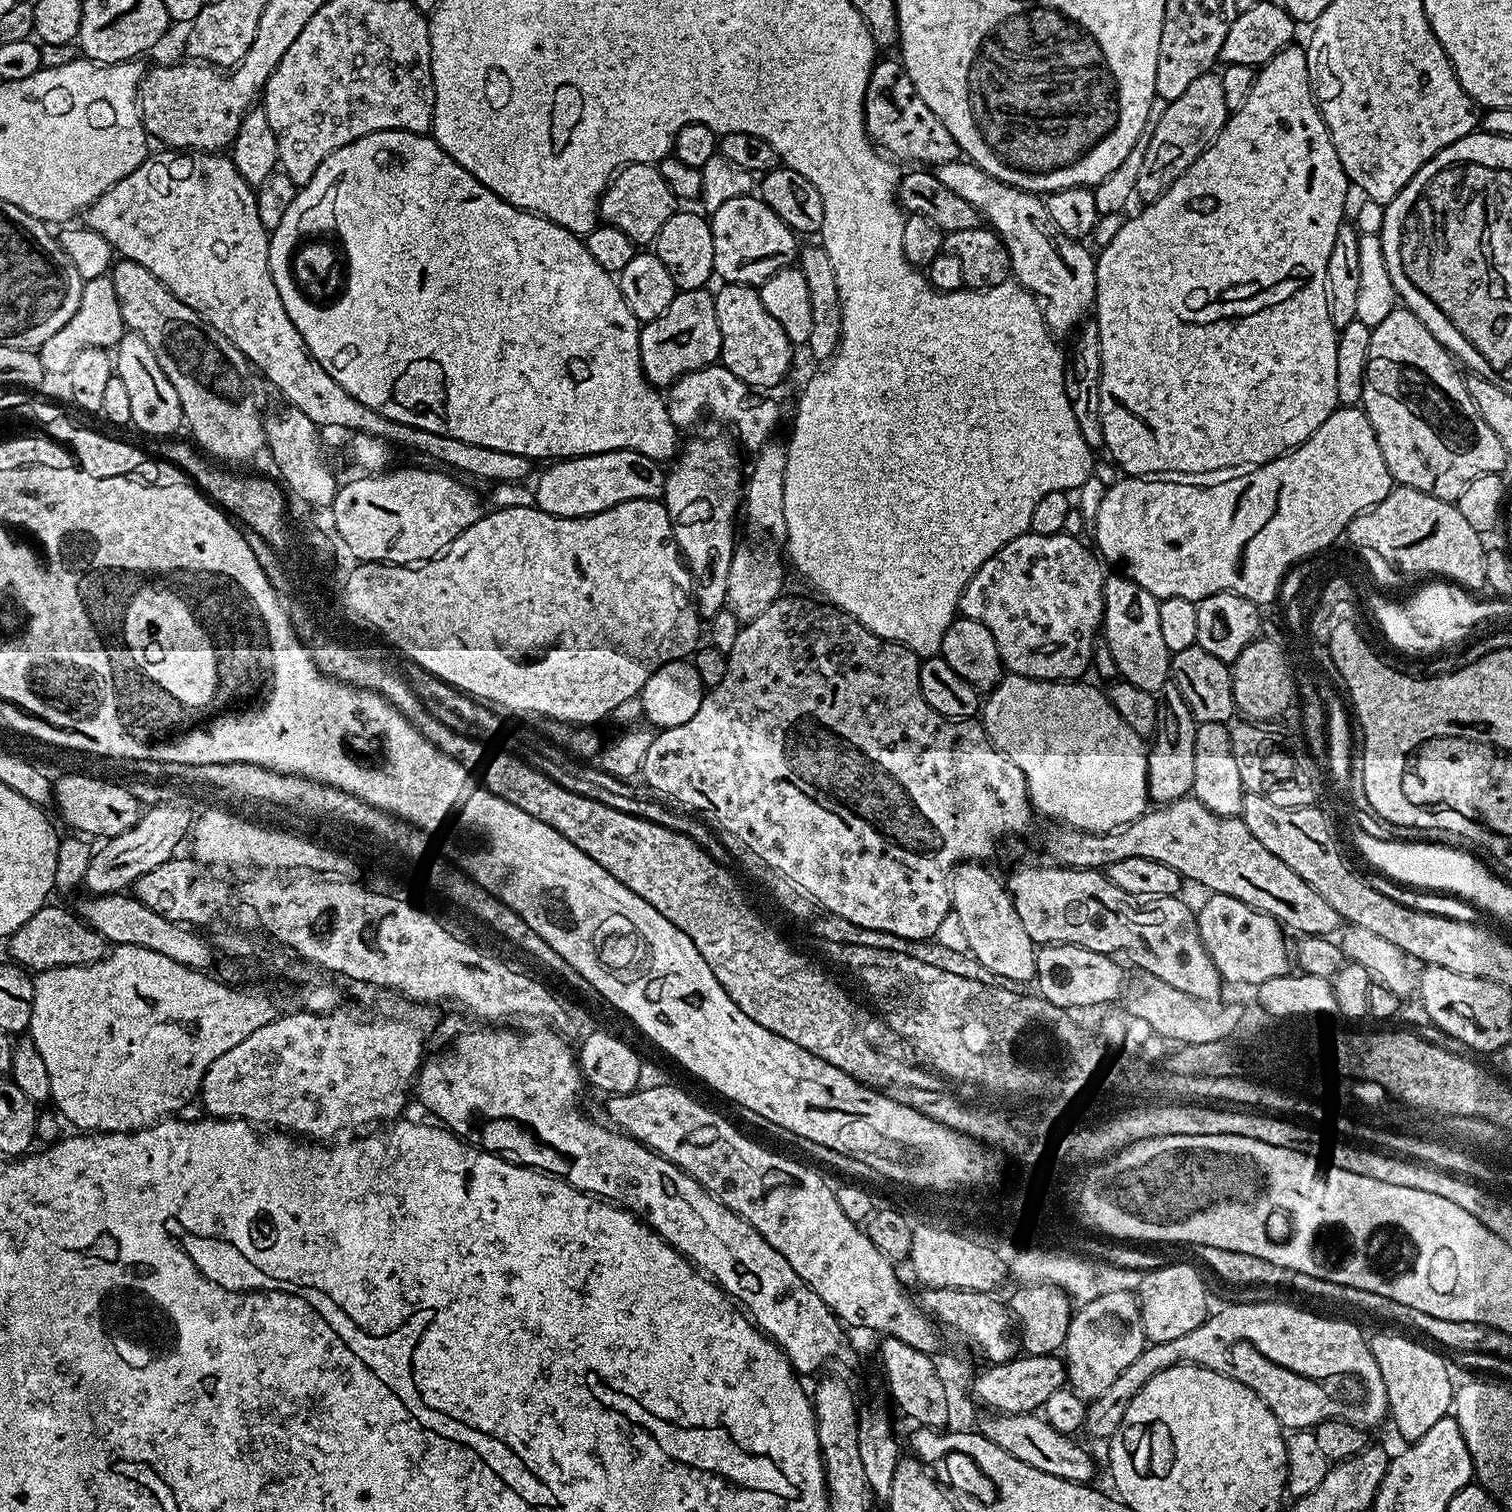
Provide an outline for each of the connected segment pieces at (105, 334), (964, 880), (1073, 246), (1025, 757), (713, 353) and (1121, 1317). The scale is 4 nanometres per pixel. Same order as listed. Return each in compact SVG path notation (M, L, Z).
M111 275L84 281L78 310L74 310L70 322L66 322L66 326L62 326L62 330L56 331L51 338L46 338L46 342L42 342L39 346L38 355L45 373L67 373L74 358L77 358L78 354L88 347L115 349L125 331L122 310L118 310L118 294L114 294L114 282Z
M962 862L953 869L949 879L952 892L952 909L963 930L966 948L973 958L988 970L1011 978L1012 980L1029 983L1036 975L1036 945L1022 926L1018 912L1014 910L1012 896L1009 895L1005 883L1000 881L980 862Z
M952 160L948 164L938 164L935 165L934 173L943 186L952 190L954 194L958 194L963 201L968 202L974 210L980 213L983 223L1000 235L1000 241L1004 243L1008 251L1012 267L1011 275L1015 283L1023 286L1027 292L1032 293L1039 300L1049 332L1053 334L1075 333L1085 323L1084 315L1087 312L1089 315L1096 303L1096 256L1088 253L1081 241L1071 240L1069 236L1058 230L1058 226L1054 226L1054 218L1050 218L1043 199L1037 193L1023 192L1020 188L1010 186L986 174L986 170L976 167L971 162Z
M1005 675L1000 683L987 693L986 699L982 704L982 723L984 729L988 732L988 737L992 740L992 745L999 748L1001 752L1006 753L1010 762L1022 770L1026 778L1028 787L1028 797L1032 799L1033 809L1044 816L1049 816L1052 820L1061 820L1061 825L1077 832L1115 832L1124 827L1124 825L1134 822L1139 816L1143 816L1149 807L1148 799L1148 753L1146 751L1145 741L1114 710L1114 706L1108 700L1103 691L1099 692L1092 684L1085 682L1057 682L1055 680L1028 680L1024 676Z
M707 287L689 292L677 291L674 302L666 306L664 313L656 320L647 321L640 329L640 365L644 376L657 389L667 389L682 374L690 374L694 370L704 368L708 364L715 364L720 359L722 346L722 330L718 330L718 314L714 310L715 295Z
M1101 1291L1093 1301L1079 1305L1072 1313L1062 1347L1067 1387L1085 1398L1101 1396L1145 1347L1137 1297L1131 1291Z

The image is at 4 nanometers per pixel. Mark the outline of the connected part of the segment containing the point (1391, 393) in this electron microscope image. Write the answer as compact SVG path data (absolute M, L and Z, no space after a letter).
M1397 306L1390 314L1386 314L1386 318L1382 318L1382 322L1377 328L1372 329L1368 361L1364 371L1362 407L1364 413L1370 418L1370 426L1374 426L1374 434L1378 438L1378 446L1382 450L1382 458L1386 458L1386 466L1397 485L1425 492L1439 500L1454 502L1460 497L1462 490L1466 490L1466 486L1470 486L1470 482L1474 482L1474 478L1478 478L1482 474L1490 474L1491 472L1503 473L1505 471L1504 467L1510 464L1510 457L1506 454L1502 442L1498 442L1498 434L1494 434L1494 430L1490 430L1490 426L1486 426L1486 422L1482 422L1482 414L1478 414L1478 410L1466 390L1464 376L1452 353L1440 345L1438 338L1434 338L1434 334L1430 334L1430 330L1426 330L1426 326L1422 326L1422 322L1409 308Z

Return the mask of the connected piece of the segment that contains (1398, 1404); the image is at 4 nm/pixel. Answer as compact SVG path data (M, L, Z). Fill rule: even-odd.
M1380 1332L1370 1340L1374 1362L1378 1362L1382 1382L1386 1382L1390 1420L1396 1423L1404 1442L1422 1438L1422 1434L1426 1434L1434 1422L1449 1415L1454 1408L1454 1383L1448 1373L1448 1364L1435 1347L1424 1344L1408 1336L1391 1336L1388 1332Z

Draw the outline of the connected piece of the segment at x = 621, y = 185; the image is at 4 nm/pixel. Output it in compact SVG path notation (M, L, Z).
M625 164L612 178L600 198L598 216L603 223L613 224L631 238L637 246L648 246L655 241L658 230L678 210L676 195L666 186L659 167L655 164Z

